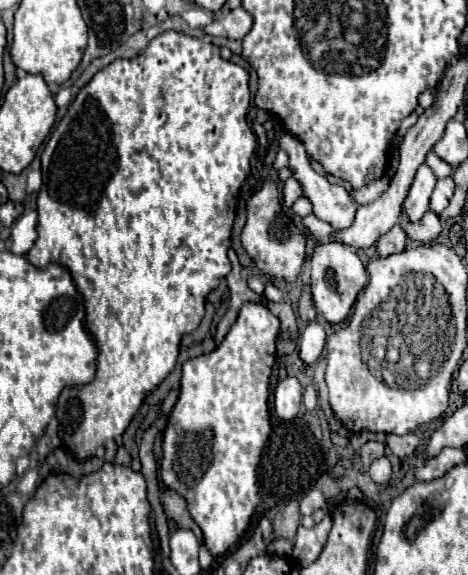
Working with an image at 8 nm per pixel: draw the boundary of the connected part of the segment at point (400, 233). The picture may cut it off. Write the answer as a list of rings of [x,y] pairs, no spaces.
[[[394,225],[388,233],[384,233],[384,237],[380,237],[378,241],[378,255],[386,257],[386,255],[392,255],[392,253],[402,253],[406,249],[406,233],[400,225]]]

